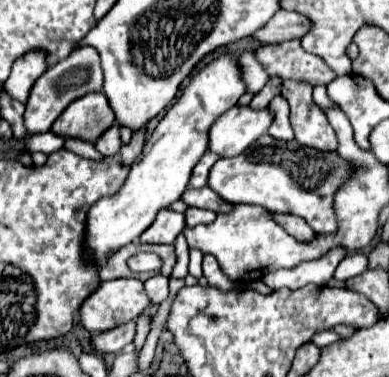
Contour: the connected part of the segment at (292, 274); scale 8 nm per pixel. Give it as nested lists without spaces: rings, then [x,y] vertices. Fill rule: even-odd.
[[[337,247],[337,249],[331,249],[329,253],[325,253],[323,257],[315,259],[315,261],[307,261],[307,263],[301,263],[297,265],[295,269],[279,269],[279,271],[271,271],[263,277],[263,283],[271,289],[281,289],[281,287],[289,287],[289,289],[297,289],[297,287],[305,287],[307,283],[317,283],[317,285],[325,285],[339,261],[343,261],[347,253]]]

